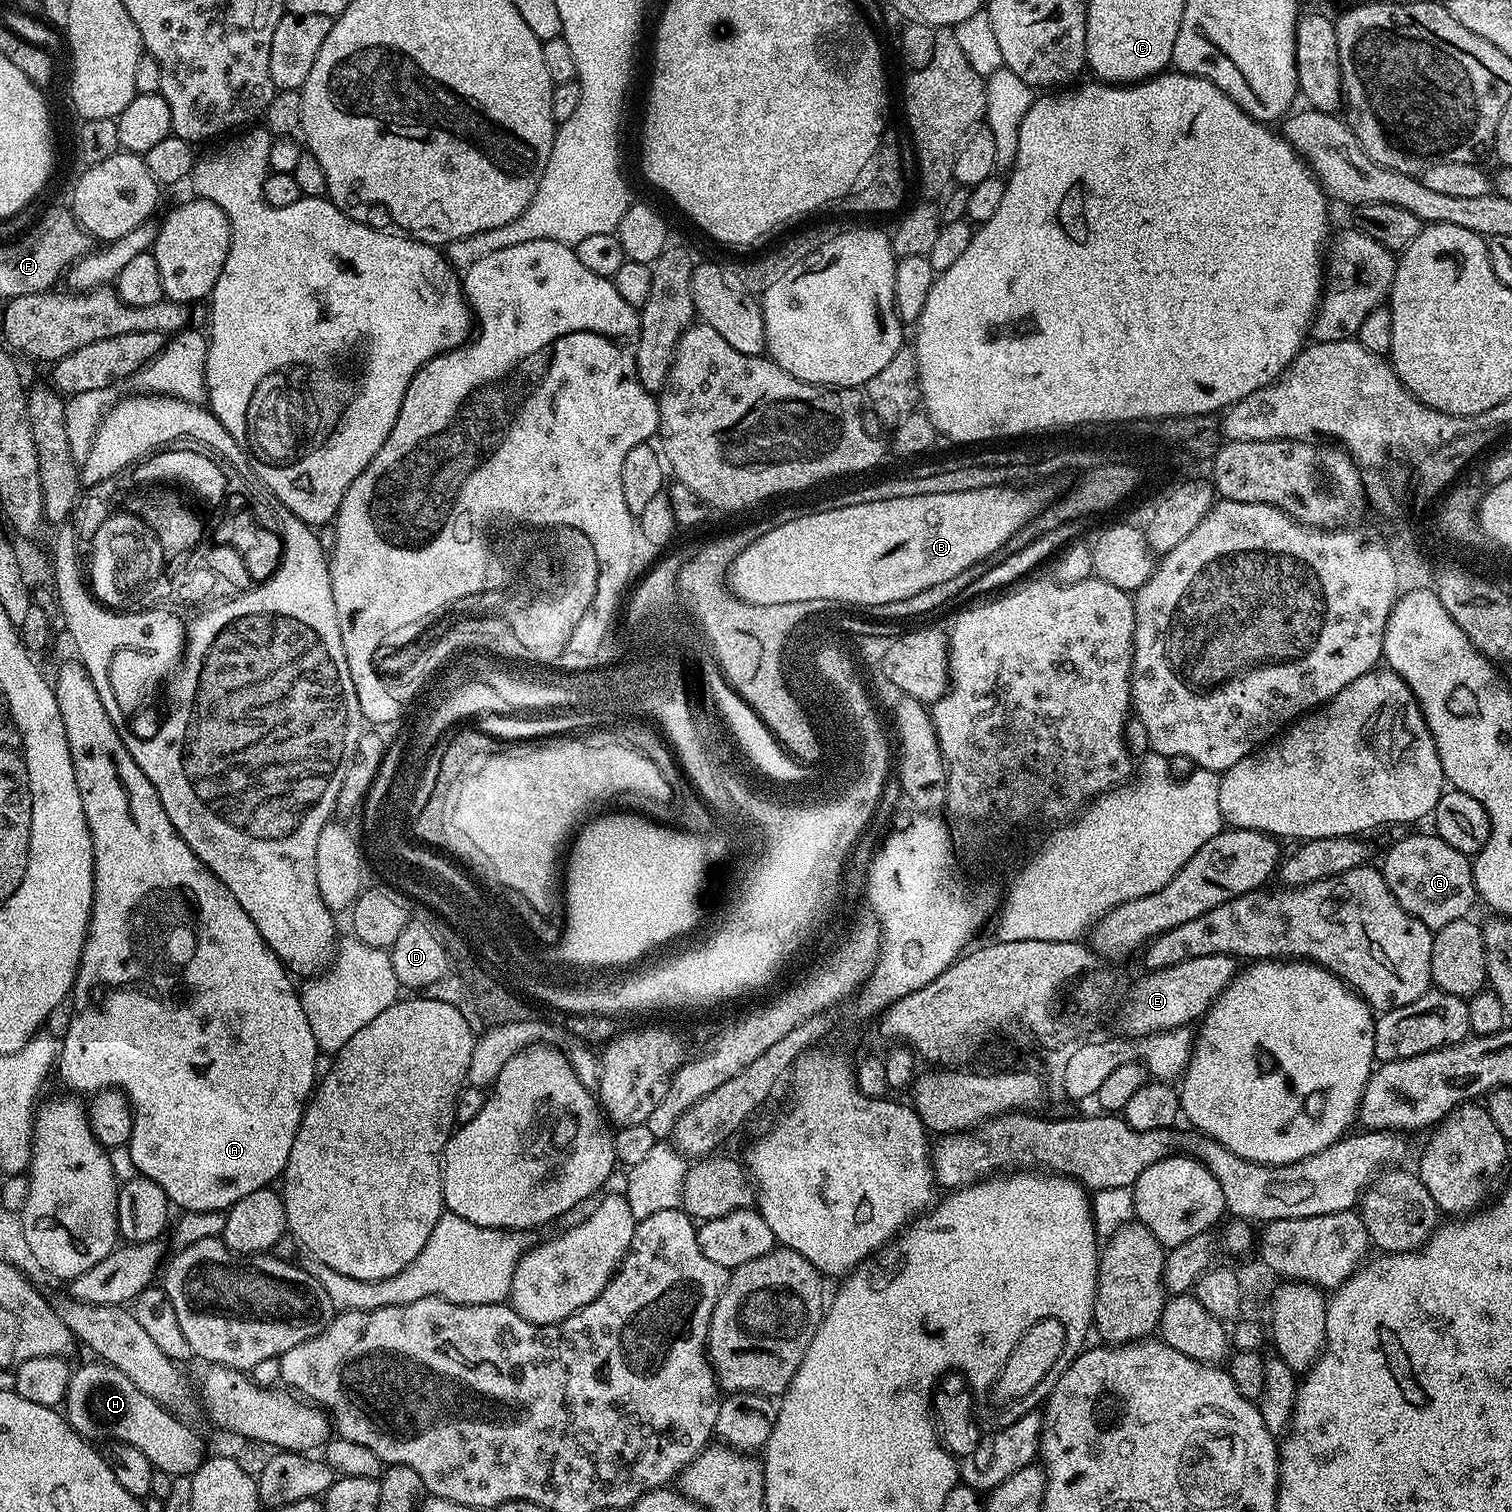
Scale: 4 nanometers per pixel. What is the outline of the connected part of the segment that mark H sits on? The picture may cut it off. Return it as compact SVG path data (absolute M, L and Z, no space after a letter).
M95 1362L77 1367L70 1378L66 1415L68 1425L89 1442L104 1440L129 1444L150 1458L152 1467L174 1476L191 1476L206 1459L204 1444L181 1417L162 1407L150 1394L142 1394L122 1370Z

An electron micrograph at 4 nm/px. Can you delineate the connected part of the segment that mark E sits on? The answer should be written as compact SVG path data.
M1202 954L1202 958L1186 958L1186 962L1178 962L1169 968L1157 968L1149 971L1132 988L1132 997L1128 1000L1129 1037L1148 1036L1156 1032L1172 1031L1175 1028L1192 1026L1208 1013L1208 1007L1218 999L1222 990L1230 986L1238 971L1238 960L1226 954Z

